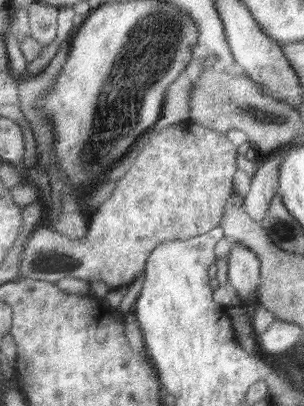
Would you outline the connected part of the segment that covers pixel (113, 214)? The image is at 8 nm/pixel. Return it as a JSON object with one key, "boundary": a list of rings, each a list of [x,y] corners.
{"boundary":[[[193,119],[175,124],[155,134],[141,151],[141,157],[133,169],[122,177],[112,196],[98,209],[90,212],[89,235],[73,239],[63,235],[48,222],[32,236],[22,253],[20,273],[24,278],[49,281],[53,284],[73,277],[91,283],[101,281],[111,287],[112,292],[132,285],[146,271],[153,251],[163,241],[187,241],[202,236],[221,226],[229,201],[235,193],[235,175],[239,171],[239,147],[226,132],[210,128]]]}

